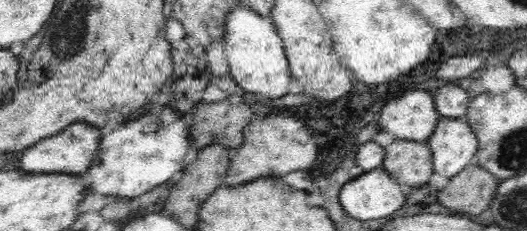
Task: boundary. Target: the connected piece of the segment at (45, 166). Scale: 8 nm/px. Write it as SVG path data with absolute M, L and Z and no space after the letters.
M84 121L69 124L54 136L42 139L22 152L19 168L31 173L70 173L86 175L98 152L102 135L99 127Z

